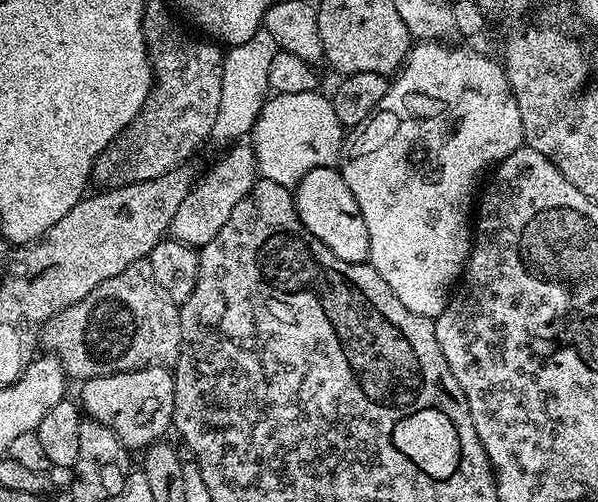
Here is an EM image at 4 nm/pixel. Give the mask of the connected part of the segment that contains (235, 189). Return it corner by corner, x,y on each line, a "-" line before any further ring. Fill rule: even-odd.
235,144
220,156
203,179
192,185
191,191
181,200
177,212
171,221
170,237
184,242
187,246
201,248
225,228
225,220
233,213
233,208
255,187
259,165
255,159
255,151
250,145

